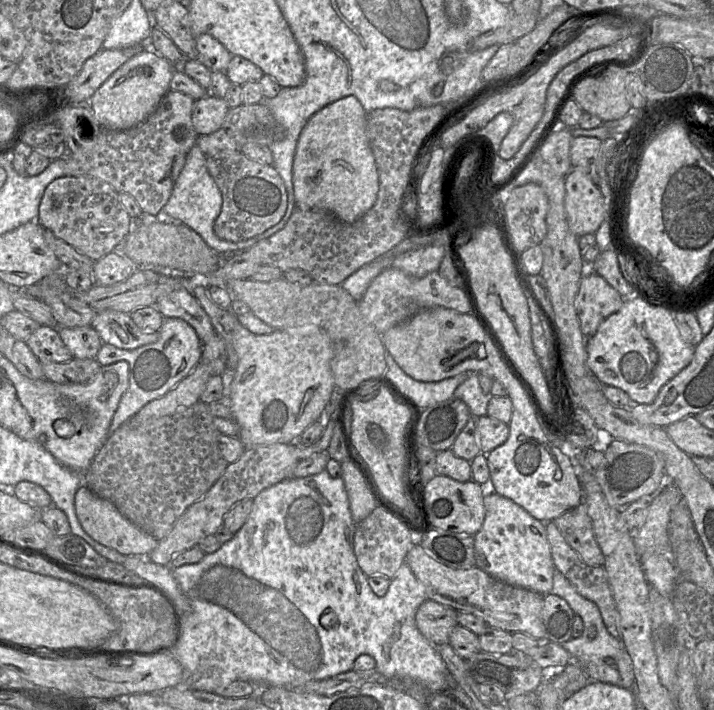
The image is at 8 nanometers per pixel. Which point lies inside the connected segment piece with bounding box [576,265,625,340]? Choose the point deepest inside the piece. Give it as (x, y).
(596, 300)

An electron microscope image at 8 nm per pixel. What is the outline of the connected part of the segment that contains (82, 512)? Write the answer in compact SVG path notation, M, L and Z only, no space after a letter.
M82 485L75 494L74 506L84 531L98 543L127 556L148 556L158 545L151 535L130 522L110 501L98 497Z

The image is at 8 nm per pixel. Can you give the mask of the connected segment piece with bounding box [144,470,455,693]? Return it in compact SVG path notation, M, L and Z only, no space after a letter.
M323 470L323 471L322 471L322 472L320 472L320 473L318 473L318 474L315 474L315 475L310 475L310 476L307 476L307 477L303 477L303 478L288 478L288 479L285 479L285 480L283 480L283 481L281 481L281 482L279 482L279 483L277 483L277 484L275 484L275 485L273 485L273 486L271 486L271 487L269 487L269 488L267 488L267 489L264 489L264 490L263 490L263 491L262 491L262 492L260 492L260 493L259 493L259 494L258 494L258 495L257 495L257 496L256 496L256 497L255 497L255 498L254 498L254 499L253 499L253 506L252 506L252 510L251 510L251 512L250 512L250 514L249 514L249 516L248 516L248 518L247 518L247 520L246 520L246 522L245 522L245 523L244 523L244 525L243 525L243 526L242 526L242 527L241 527L241 528L240 528L240 529L239 529L239 530L238 530L238 531L237 531L237 532L236 532L236 533L235 533L235 534L233 534L233 537L232 537L232 538L231 538L231 539L230 539L230 540L229 540L229 541L227 541L227 542L225 542L225 543L223 543L223 544L222 544L222 546L221 546L221 547L220 547L220 548L219 548L219 549L218 549L218 550L216 550L216 551L215 551L215 552L213 552L213 553L209 553L209 554L205 554L205 555L204 555L204 557L203 557L203 559L202 559L202 560L201 560L201 561L199 561L199 562L198 562L198 563L193 563L193 564L186 564L186 565L183 565L183 566L181 566L181 567L177 567L177 568L171 568L171 569L172 569L172 574L173 574L173 576L174 576L174 578L175 578L175 580L176 580L176 582L177 582L177 583L178 583L178 585L179 585L179 587L180 587L180 589L181 589L181 591L182 591L182 592L183 592L183 594L184 594L184 595L185 595L185 596L186 596L186 597L187 597L187 599L188 599L188 601L189 601L189 603L190 603L190 610L189 610L189 611L188 611L188 612L186 612L186 613L185 613L185 614L183 614L183 615L179 615L179 614L178 614L178 613L177 613L177 611L176 611L176 608L175 608L175 606L174 606L174 604L173 604L173 603L172 603L172 601L171 601L171 600L170 600L170 598L169 598L169 597L168 597L168 596L167 596L167 595L166 595L166 594L165 594L165 593L164 593L164 592L163 592L163 591L161 591L161 590L160 590L160 589L159 589L159 588L157 588L157 587L155 587L155 586L154 586L154 585L152 585L152 584L150 584L150 583L149 583L149 582L147 582L147 583L145 583L145 584L144 584L144 587L149 587L149 588L152 588L152 589L154 589L154 590L156 590L156 591L158 591L158 592L159 592L159 593L160 593L160 594L162 594L162 595L163 595L163 596L165 596L165 597L166 597L166 598L167 598L167 599L168 599L168 600L169 600L169 601L170 601L170 602L171 602L171 604L172 604L172 606L173 606L173 607L174 607L174 610L175 610L175 612L176 612L176 616L177 616L177 622L178 622L178 634L177 634L177 637L176 637L176 639L175 639L175 640L174 640L174 642L173 642L173 643L172 643L172 645L170 645L170 646L169 646L169 647L167 647L167 648L166 648L166 649L164 649L164 650L163 650L163 651L161 651L161 652L160 652L160 653L172 653L172 654L173 654L173 655L174 655L174 656L175 656L175 657L176 657L176 659L177 659L177 660L178 660L178 661L179 661L179 663L180 663L180 664L181 664L181 666L182 666L182 667L183 667L183 671L184 671L184 678L183 678L183 681L182 681L182 683L181 683L181 684L179 684L179 685L177 685L177 686L175 686L175 687L186 687L186 688L189 688L189 689L193 689L193 690L199 690L199 691L205 691L205 692L210 692L210 693L216 693L216 691L217 691L217 690L219 690L219 689L224 689L224 688L225 688L225 687L226 687L226 686L228 686L228 685L229 685L229 684L230 684L230 683L232 683L232 682L234 682L234 681L247 681L247 682L250 682L250 683L259 683L259 684L264 684L264 685L269 685L269 686L275 686L275 687L282 687L282 688L295 688L295 687L298 687L298 686L300 686L300 685L302 685L302 684L305 684L305 683L307 683L307 682L309 682L309 681L316 681L316 680L323 680L323 679L327 679L327 678L331 678L331 677L334 677L334 676L336 676L336 675L338 675L338 674L341 674L341 673L344 673L344 672L348 672L348 671L350 671L350 670L352 670L352 668L353 668L353 665L354 665L354 662L355 662L355 660L356 660L356 659L357 659L357 658L358 658L358 657L359 657L359 656L360 656L360 655L362 655L362 654L367 654L367 655L370 655L370 656L371 656L371 657L373 657L373 658L374 658L374 660L375 660L375 662L376 662L376 667L375 667L375 669L376 669L376 670L377 670L377 671L378 671L378 672L380 672L380 673L381 673L381 674L382 674L382 675L384 675L384 676L386 676L386 677L387 677L387 678L393 678L393 677L405 677L405 675L410 675L410 676L419 676L419 677L421 677L421 678L422 678L422 679L423 679L423 680L425 680L425 687L426 687L426 688L427 688L427 689L429 689L429 690L430 690L430 691L439 691L439 690L443 690L443 689L446 689L446 688L453 688L453 687L455 687L455 681L454 681L454 679L453 679L453 677L452 677L452 675L451 675L451 674L450 674L450 672L449 672L449 670L448 670L448 668L447 668L447 666L446 666L446 664L445 664L445 662L444 662L444 660L443 660L443 658L442 658L442 656L441 656L441 654L440 654L440 652L439 652L439 650L438 650L438 648L437 648L437 647L436 647L436 646L435 646L435 645L434 645L434 644L432 644L432 643L431 643L431 642L430 642L430 641L429 641L429 640L428 640L428 639L426 639L426 638L425 638L425 637L424 637L424 636L423 636L423 635L422 635L422 634L421 634L421 632L420 632L420 631L419 631L419 629L418 629L418 628L417 628L417 625L416 625L416 621L415 621L415 617L416 617L416 612L417 612L417 610L418 610L418 609L419 609L419 607L420 607L420 606L421 606L421 604L422 604L422 603L424 603L424 602L425 602L425 601L426 601L426 600L427 600L427 599L428 599L428 597L427 597L427 594L426 594L426 590L425 590L425 587L424 587L424 586L423 586L423 584L422 584L422 583L421 583L421 582L420 582L420 581L419 581L419 580L418 580L418 579L417 579L417 578L416 578L416 577L415 577L415 575L414 575L414 574L413 574L413 572L412 572L412 571L411 571L411 569L410 569L410 567L409 567L409 566L408 566L408 564L407 564L407 563L406 563L406 562L404 562L404 563L403 563L403 564L402 564L402 565L401 565L401 567L400 567L400 568L399 568L399 570L398 570L398 571L397 571L397 573L396 573L396 575L395 575L395 576L394 576L394 577L393 577L393 578L392 578L392 579L391 579L391 580L390 580L390 581L391 581L391 583L390 583L390 585L389 585L389 588L388 588L388 591L387 591L387 593L386 593L386 594L385 594L385 595L384 595L384 596L382 596L382 597L378 597L378 596L377 596L377 595L376 595L376 594L375 594L375 593L374 593L374 592L373 592L373 590L372 590L372 588L371 588L371 587L370 587L370 585L369 585L369 583L368 583L368 578L367 578L367 577L368 577L368 576L366 576L366 575L365 575L365 573L364 573L364 572L363 572L363 571L362 571L362 569L361 569L361 568L360 568L360 566L359 566L359 564L358 564L358 562L357 562L357 558L356 558L356 556L355 556L355 553L354 553L354 549L353 549L353 538L354 538L354 532L355 532L355 522L354 522L354 520L353 520L353 518L352 518L352 514L351 514L351 510L350 510L350 504L349 504L349 500L348 500L348 495L347 495L347 492L346 492L346 489L345 489L345 484L344 484L344 480L343 480L343 478L342 478L342 477L340 477L340 478L333 478L333 477L331 477L331 476L330 476L330 475L329 475L329 473L328 473L328 472L327 472L327 471L326 471L326 470Z

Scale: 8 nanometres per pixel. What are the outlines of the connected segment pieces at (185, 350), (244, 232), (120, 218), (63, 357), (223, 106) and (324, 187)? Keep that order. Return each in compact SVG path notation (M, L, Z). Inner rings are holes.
M166 319L159 330L158 340L134 350L116 348L103 344L96 355L100 366L108 366L124 361L128 364L128 388L123 394L113 415L110 434L137 414L146 404L164 396L182 379L188 376L202 358L202 343L195 330L184 320Z
M222 152L212 157L206 157L206 165L223 199L221 212L213 226L218 238L230 242L250 239L281 221L287 209L287 191L281 176L273 165L251 160L242 152Z
M65 176L51 182L42 196L37 221L46 230L94 262L120 249L133 229L133 220L119 200L119 193L102 180Z
M40 326L25 342L40 362L66 363L73 359L58 327Z
M205 95L195 101L192 111L192 123L199 136L205 136L218 130L223 124L230 107L224 98Z
M346 96L316 112L298 139L293 161L295 207L325 210L344 223L354 223L370 210L377 199L379 175L367 135L367 112L355 96Z

